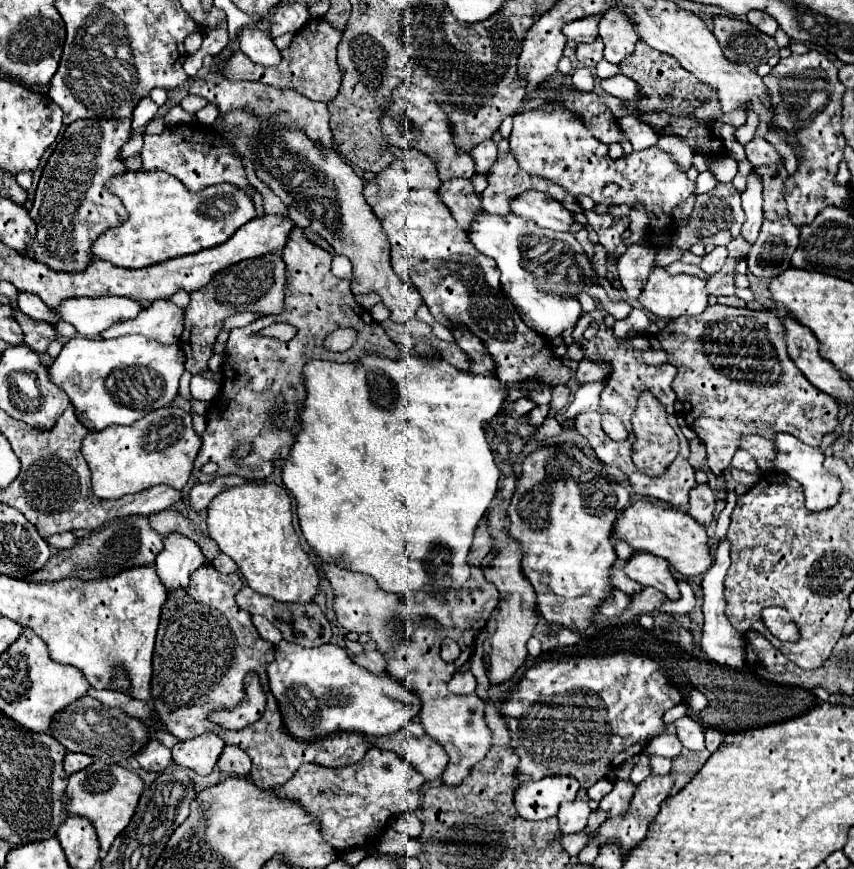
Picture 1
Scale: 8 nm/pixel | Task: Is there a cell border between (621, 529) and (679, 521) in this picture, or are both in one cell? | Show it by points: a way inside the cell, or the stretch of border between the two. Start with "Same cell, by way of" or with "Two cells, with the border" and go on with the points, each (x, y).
Same cell, by way of (644, 517), (671, 519)

